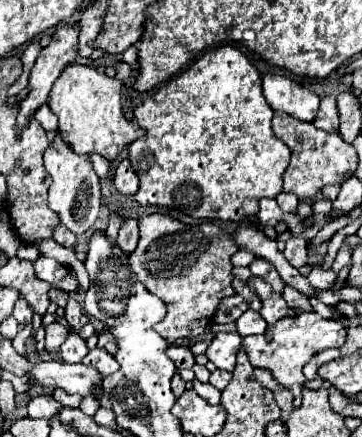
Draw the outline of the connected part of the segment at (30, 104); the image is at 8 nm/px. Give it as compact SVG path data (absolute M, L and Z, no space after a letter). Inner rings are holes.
M61 27L55 31L51 43L45 49L41 49L31 69L31 79L29 79L31 93L27 95L27 99L21 101L19 125L27 125L27 117L35 113L43 103L47 103L55 79L61 75L63 67L77 57L75 51L77 37L79 37L79 27Z

